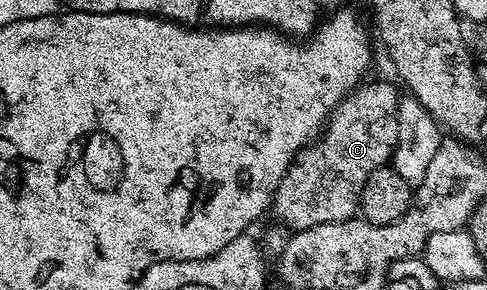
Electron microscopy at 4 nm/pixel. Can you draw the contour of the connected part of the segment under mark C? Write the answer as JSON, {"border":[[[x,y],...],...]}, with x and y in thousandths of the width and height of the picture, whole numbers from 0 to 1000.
{"border":[[[758,286],[731,300],[682,379],[659,455],[659,476],[614,524],[612,548],[600,562],[589,607],[577,624],[565,669],[561,741],[577,766],[591,769],[600,800],[624,797],[643,776],[698,769],[731,752],[739,738],[737,697],[749,652],[749,624],[758,624],[758,597],[805,559],[811,503],[819,493],[823,314],[803,286]]]}

